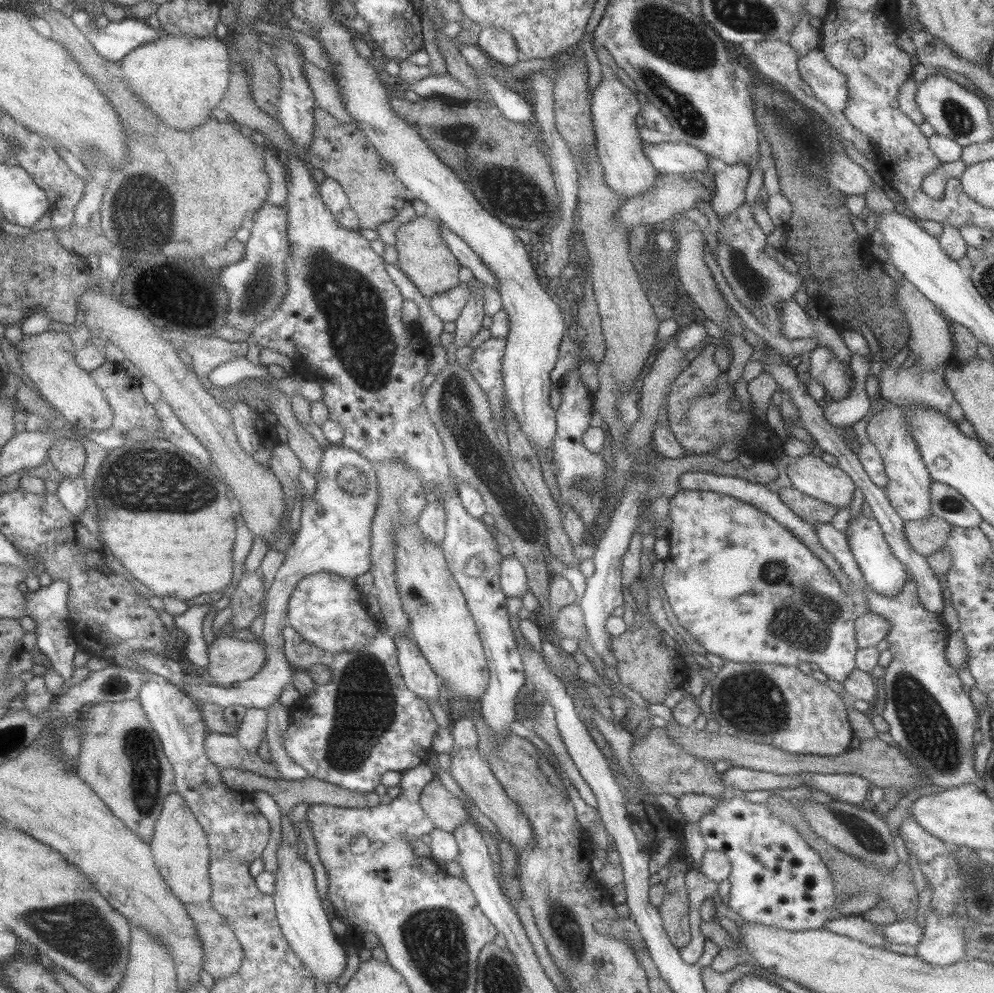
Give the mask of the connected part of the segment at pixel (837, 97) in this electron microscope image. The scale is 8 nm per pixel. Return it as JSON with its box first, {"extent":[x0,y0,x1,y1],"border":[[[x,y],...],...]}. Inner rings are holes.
{"extent":[797,48,848,115],"border":[[[819,48],[798,56],[797,69],[817,100],[834,115],[842,112],[848,99],[846,78],[827,62]]]}

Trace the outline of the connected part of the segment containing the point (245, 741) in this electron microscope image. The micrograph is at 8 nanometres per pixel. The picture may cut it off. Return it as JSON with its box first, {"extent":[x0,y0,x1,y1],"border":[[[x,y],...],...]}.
{"extent":[234,708,267,754],"border":[[[246,708],[234,735],[247,752],[256,754],[261,744],[261,734],[266,731],[267,723],[266,709]]]}

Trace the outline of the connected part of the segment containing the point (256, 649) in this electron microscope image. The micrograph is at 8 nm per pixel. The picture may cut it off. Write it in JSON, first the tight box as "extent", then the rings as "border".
{"extent":[206,636,265,689],"border":[[[226,636],[215,637],[206,647],[206,653],[207,676],[214,686],[223,689],[249,680],[265,658],[261,643]]]}

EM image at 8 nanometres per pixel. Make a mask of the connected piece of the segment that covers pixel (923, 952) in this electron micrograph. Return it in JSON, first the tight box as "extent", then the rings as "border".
{"extent":[914,909,965,967],"border":[[[929,909],[923,917],[923,938],[917,942],[914,956],[933,967],[951,966],[964,959],[965,943],[961,937],[963,923],[960,916],[939,919],[937,914]]]}

